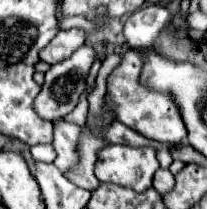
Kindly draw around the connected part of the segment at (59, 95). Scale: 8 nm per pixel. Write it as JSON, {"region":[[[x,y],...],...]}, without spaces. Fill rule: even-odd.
{"region":[[[81,46],[73,56],[69,56],[67,60],[57,62],[57,64],[53,64],[53,66],[49,68],[49,72],[45,72],[45,84],[43,84],[39,96],[37,96],[35,102],[33,102],[33,108],[35,108],[35,112],[37,112],[39,118],[49,120],[49,122],[55,122],[55,120],[67,116],[67,114],[77,106],[79,96],[81,96],[81,94],[85,92],[85,88],[87,88],[85,76],[87,76],[87,72],[89,72],[93,60],[95,60],[93,48],[91,48],[91,46]]]}

